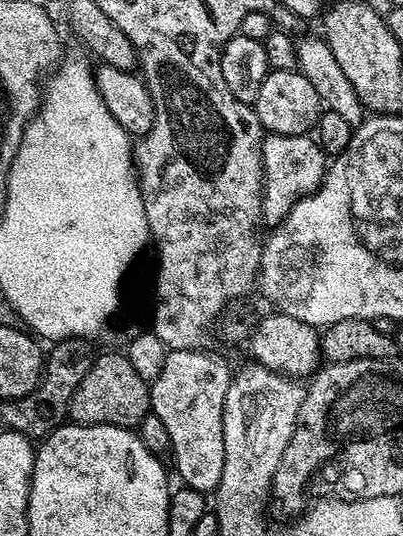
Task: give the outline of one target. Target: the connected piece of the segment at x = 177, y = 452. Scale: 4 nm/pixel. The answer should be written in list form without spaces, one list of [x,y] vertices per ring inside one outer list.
[[[195,349],[193,351],[170,351],[164,361],[164,369],[160,369],[160,377],[156,377],[150,383],[150,409],[156,416],[160,417],[160,422],[164,425],[164,430],[168,432],[170,442],[170,455],[174,459],[174,467],[178,470],[178,475],[182,478],[181,482],[187,487],[196,489],[203,493],[212,493],[218,487],[220,473],[224,473],[224,397],[228,397],[228,385],[232,378],[232,367],[224,363],[220,356],[209,355],[206,349]]]

